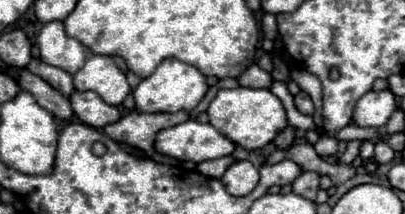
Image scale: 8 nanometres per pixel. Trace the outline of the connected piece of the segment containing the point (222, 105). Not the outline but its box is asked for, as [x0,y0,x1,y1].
[209,88,287,150]

